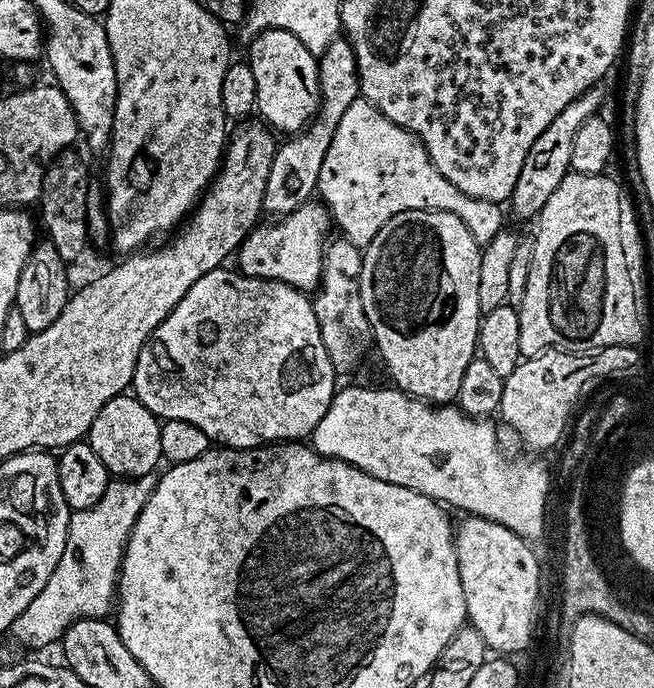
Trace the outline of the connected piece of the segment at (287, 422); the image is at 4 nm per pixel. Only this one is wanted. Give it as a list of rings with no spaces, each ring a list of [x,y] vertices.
[[[221,266],[213,271],[208,271],[202,278],[198,278],[198,281],[194,282],[190,290],[183,295],[182,301],[175,304],[174,310],[152,332],[151,338],[139,352],[138,362],[135,364],[135,373],[132,376],[133,395],[151,413],[154,413],[157,419],[191,422],[206,434],[209,441],[221,447],[259,448],[261,444],[296,442],[301,438],[311,437],[312,431],[318,426],[318,422],[322,422],[322,414],[326,414],[332,397],[338,391],[338,377],[326,354],[326,346],[322,346],[322,334],[318,330],[318,318],[314,314],[314,310],[311,306],[304,308],[304,348],[300,348],[296,352],[296,364],[300,368],[291,368],[288,365],[288,359],[292,356],[292,348],[288,345],[287,334],[284,333],[284,324],[288,324],[292,320],[291,298],[280,296],[273,304],[268,304],[265,308],[248,308],[249,277],[239,271],[233,270],[232,272],[226,269]]]

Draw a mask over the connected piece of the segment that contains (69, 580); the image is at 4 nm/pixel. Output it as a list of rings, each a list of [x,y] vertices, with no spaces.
[[[156,472],[132,479],[116,478],[106,486],[100,501],[89,508],[71,513],[65,552],[40,594],[11,626],[16,635],[32,648],[44,648],[61,639],[65,630],[81,618],[104,618],[114,604],[114,593],[120,570],[120,557],[142,506],[150,498],[158,479]]]

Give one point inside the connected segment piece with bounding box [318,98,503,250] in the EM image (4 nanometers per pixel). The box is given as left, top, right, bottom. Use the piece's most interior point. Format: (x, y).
(375, 168)

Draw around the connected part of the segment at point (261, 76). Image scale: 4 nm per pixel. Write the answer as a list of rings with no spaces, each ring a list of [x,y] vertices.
[[[267,28],[251,37],[246,63],[254,70],[255,111],[263,123],[277,133],[295,134],[308,127],[308,121],[320,108],[320,65],[318,57],[290,30]]]

